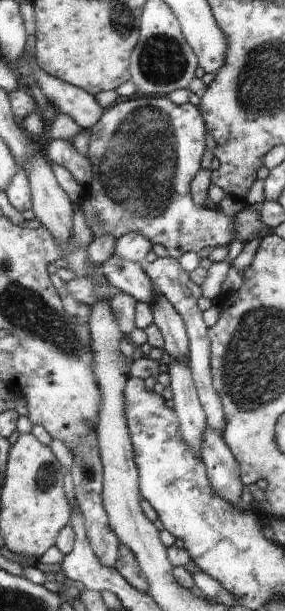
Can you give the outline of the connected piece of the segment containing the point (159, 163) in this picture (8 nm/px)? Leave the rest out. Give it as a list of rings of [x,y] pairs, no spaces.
[[[136,94],[106,109],[90,131],[90,146],[86,156],[92,163],[93,175],[89,185],[83,186],[79,206],[93,238],[101,235],[119,238],[131,231],[141,233],[151,243],[163,245],[168,255],[176,260],[187,251],[198,254],[205,247],[229,246],[235,240],[234,217],[225,215],[222,209],[215,211],[195,203],[191,195],[191,182],[197,177],[198,171],[203,171],[203,155],[207,155],[207,139],[211,139],[201,106],[191,102],[179,105],[168,97]]]

